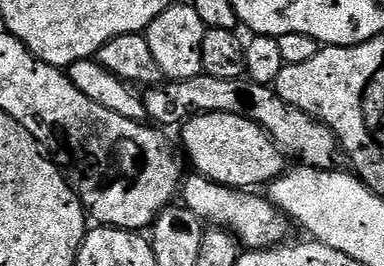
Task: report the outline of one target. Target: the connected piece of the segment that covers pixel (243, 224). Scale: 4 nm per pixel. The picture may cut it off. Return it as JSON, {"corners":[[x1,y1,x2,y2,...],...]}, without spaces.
{"corners":[[199,173,186,175,181,184,181,200,184,207,197,213,200,220,208,225,226,227,239,242,249,250,270,248,282,243,286,236,290,221,280,212,268,197,248,192,244,189,229,188,205,179]]}

